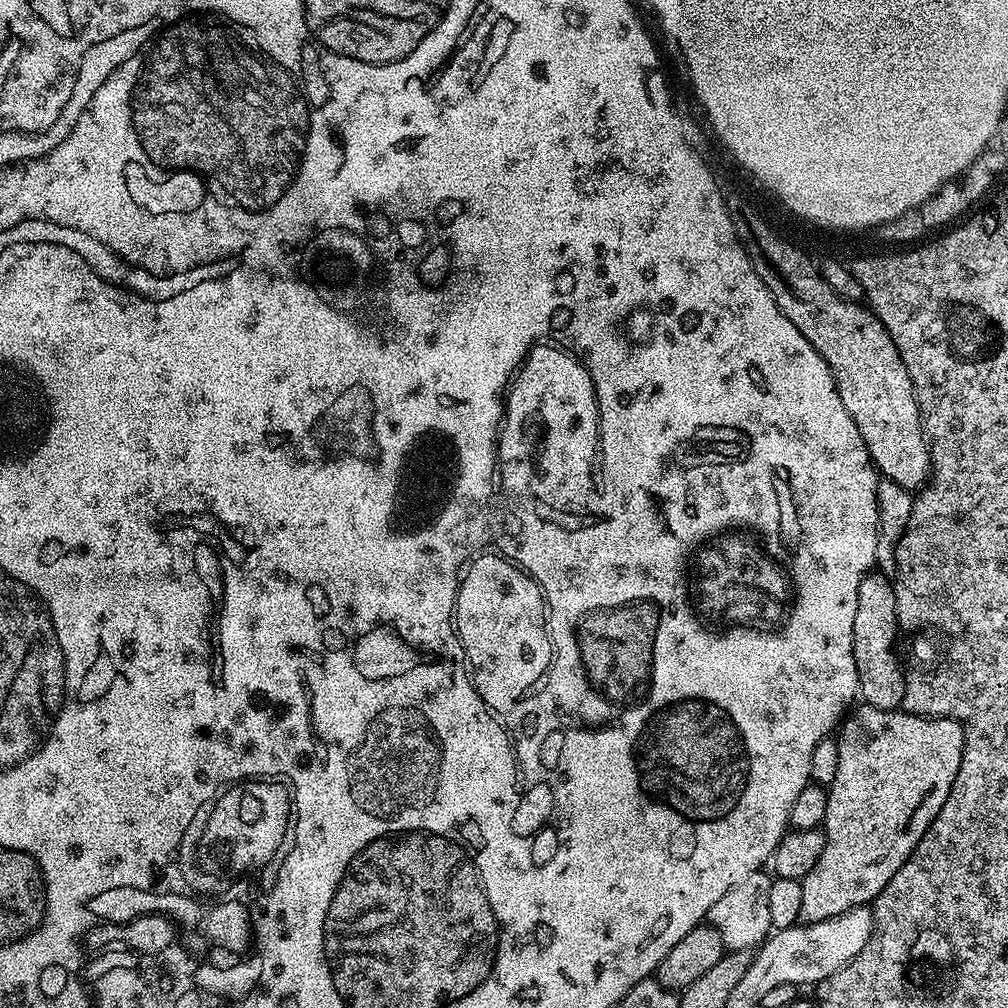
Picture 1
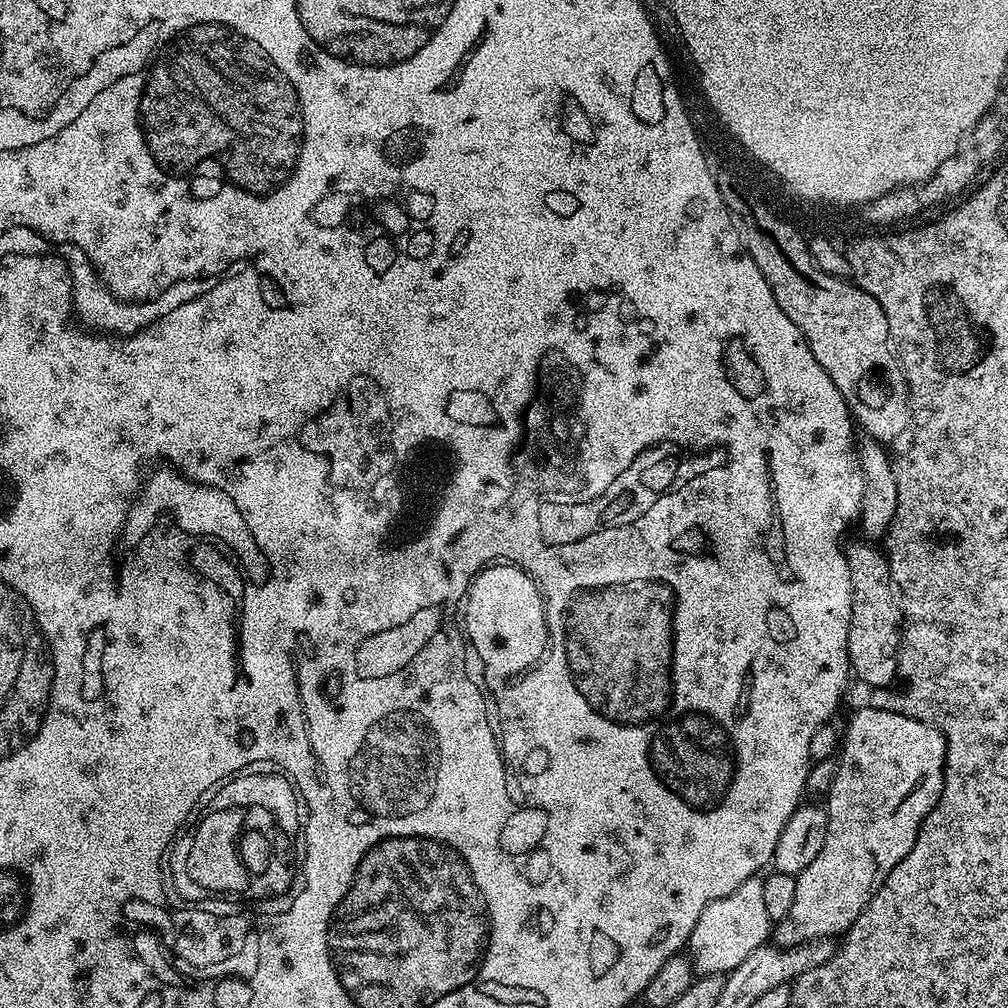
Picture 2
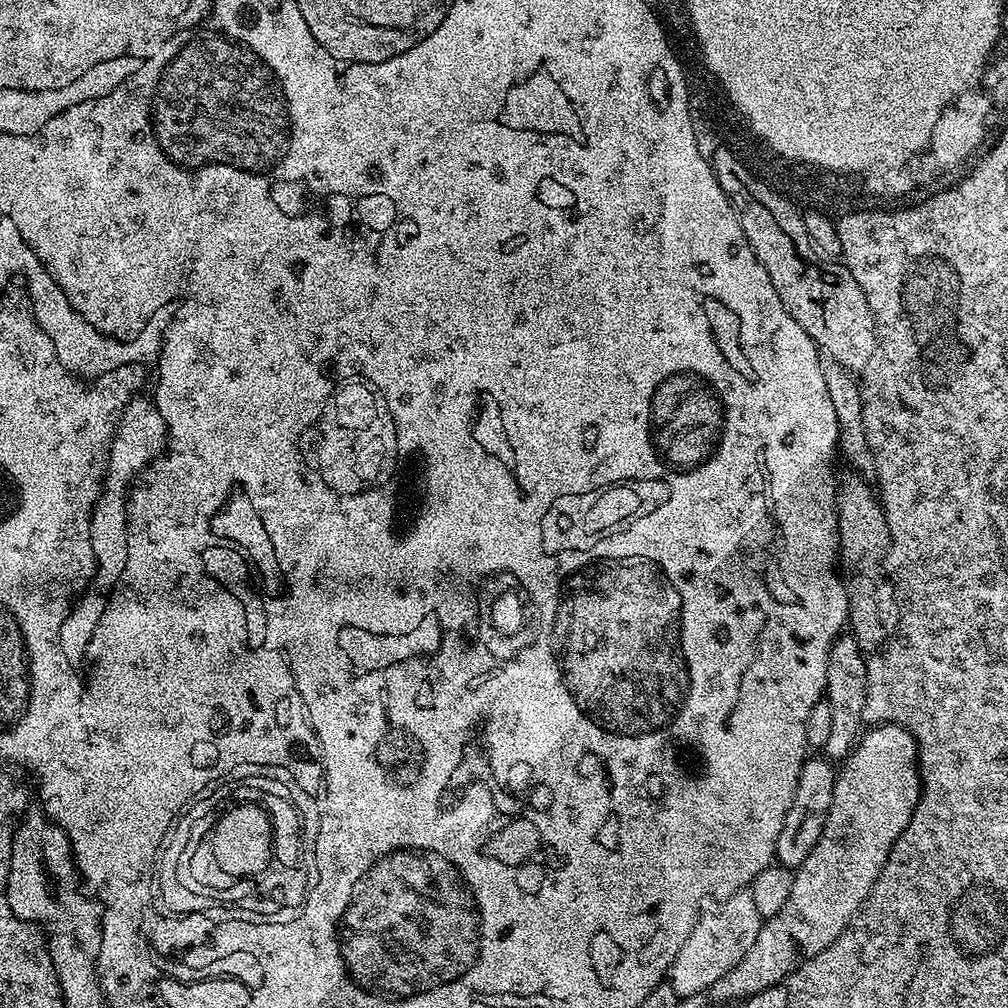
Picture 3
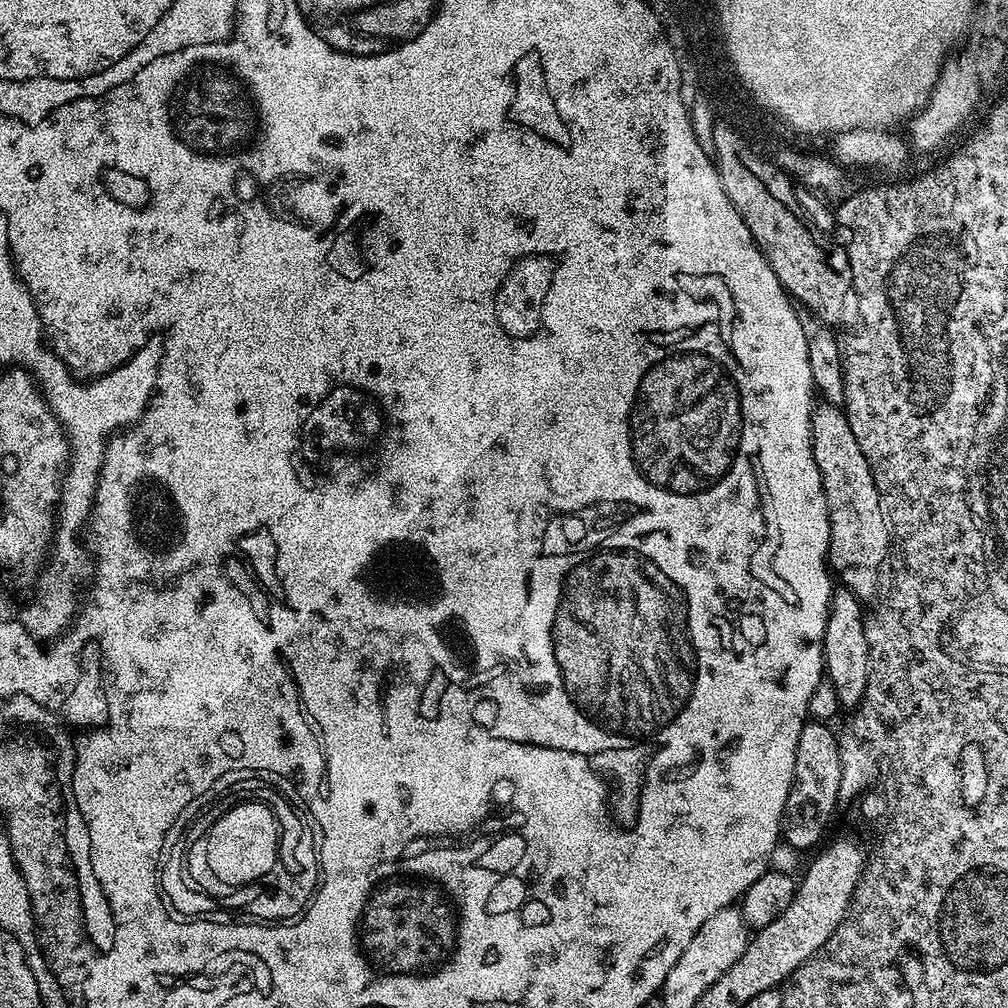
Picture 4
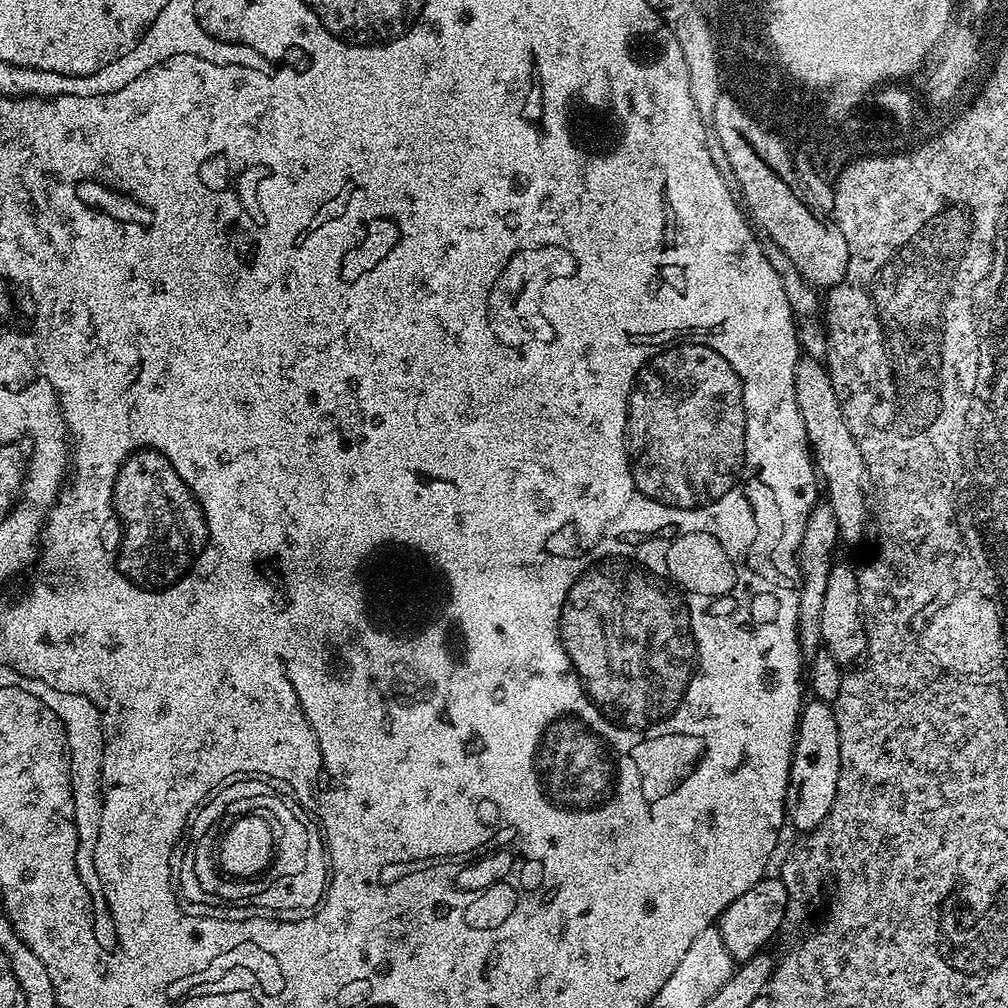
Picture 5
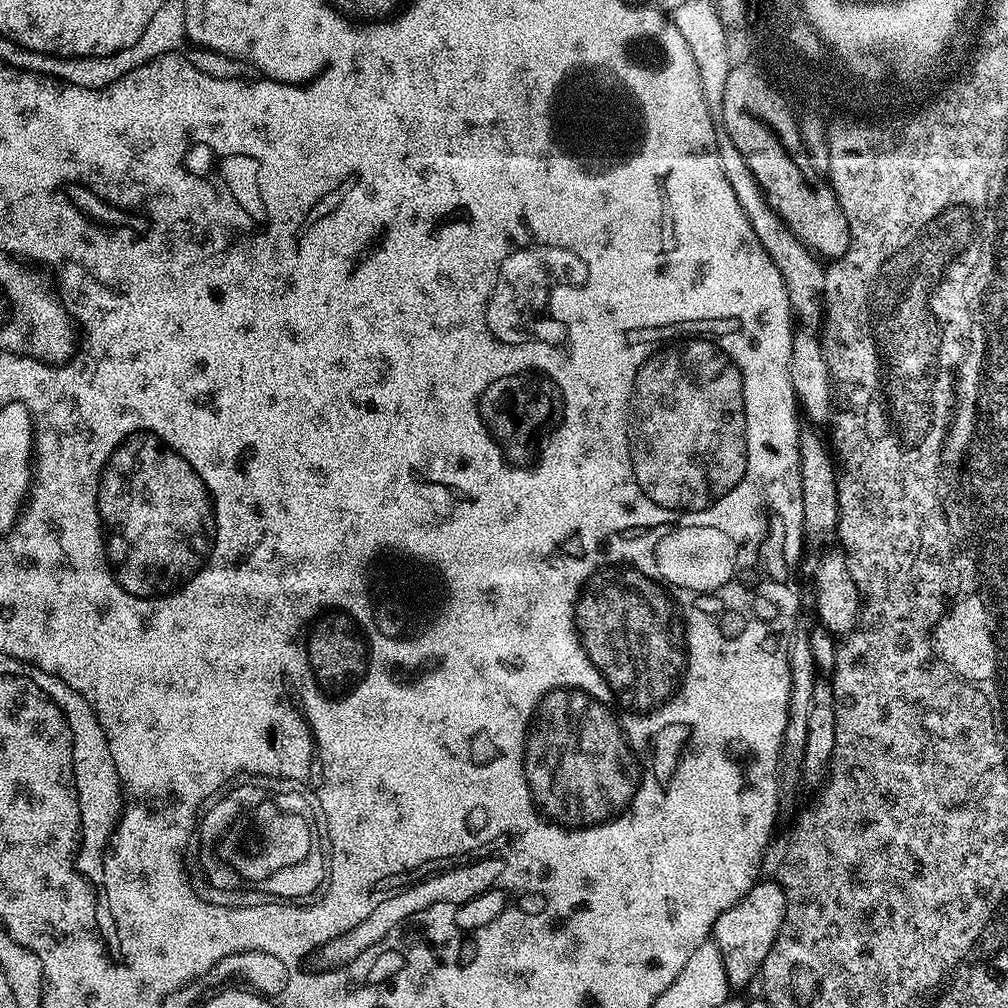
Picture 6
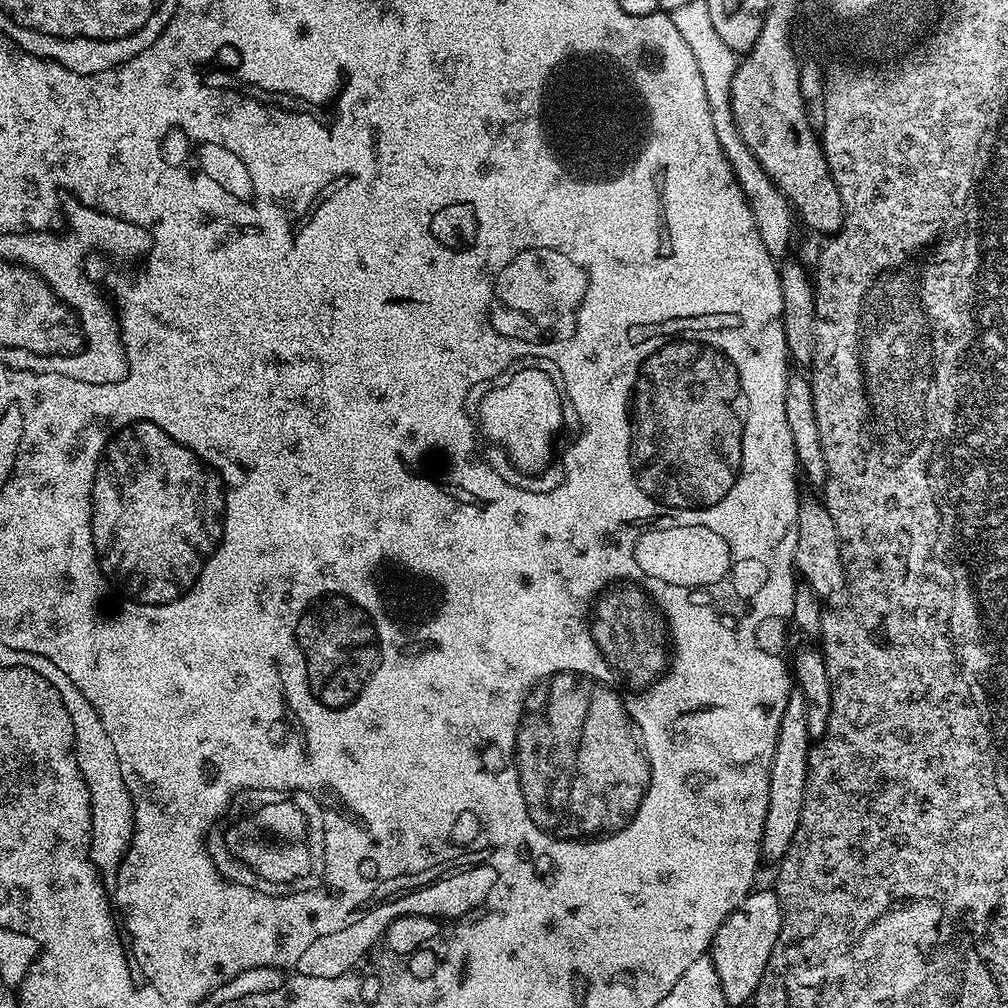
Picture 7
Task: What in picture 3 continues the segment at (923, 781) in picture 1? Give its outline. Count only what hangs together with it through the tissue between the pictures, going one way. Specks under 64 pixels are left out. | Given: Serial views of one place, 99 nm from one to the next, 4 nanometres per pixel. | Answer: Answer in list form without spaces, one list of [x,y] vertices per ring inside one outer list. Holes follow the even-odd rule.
[[[903,723],[880,724],[867,732],[868,729],[856,741],[847,759],[839,765],[830,814],[826,818],[826,826],[822,826],[822,838],[818,838],[818,846],[810,850],[810,858],[806,858],[806,862],[795,869],[796,881],[794,886],[790,886],[790,898],[786,898],[786,906],[761,923],[758,938],[754,938],[750,950],[742,954],[742,962],[738,962],[734,970],[714,982],[710,990],[713,1001],[728,1000],[731,996],[741,1001],[750,994],[758,994],[758,990],[766,990],[766,986],[784,984],[799,964],[814,958],[814,954],[822,954],[826,946],[834,943],[848,929],[849,922],[864,905],[894,842],[902,830],[906,830],[918,806],[921,786],[916,740],[908,733],[907,727]]]

